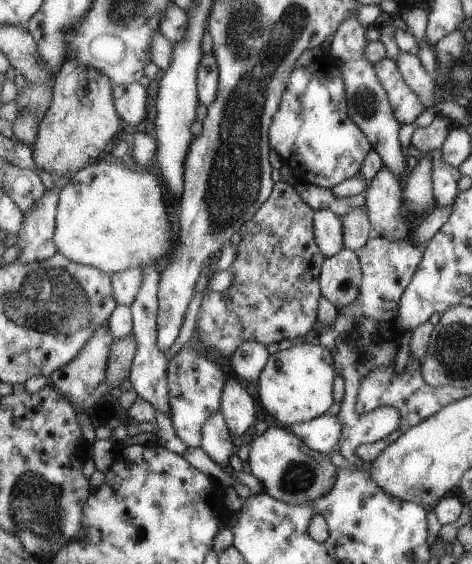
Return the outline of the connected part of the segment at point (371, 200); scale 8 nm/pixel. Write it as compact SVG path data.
M383 165L370 179L363 195L371 233L388 241L409 236L409 217L403 210L400 178Z

